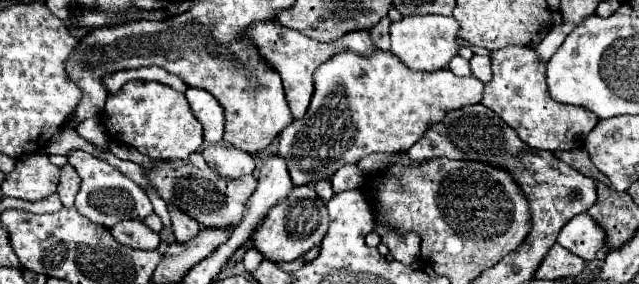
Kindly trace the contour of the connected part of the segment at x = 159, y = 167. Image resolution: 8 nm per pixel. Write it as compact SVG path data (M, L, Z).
M192 153L188 161L152 161L150 169L144 169L146 181L156 189L158 197L162 197L168 205L176 205L188 217L196 219L204 229L232 229L240 223L246 201L254 193L256 179L252 175L244 175L238 179L228 179L210 169L202 157L202 153Z

